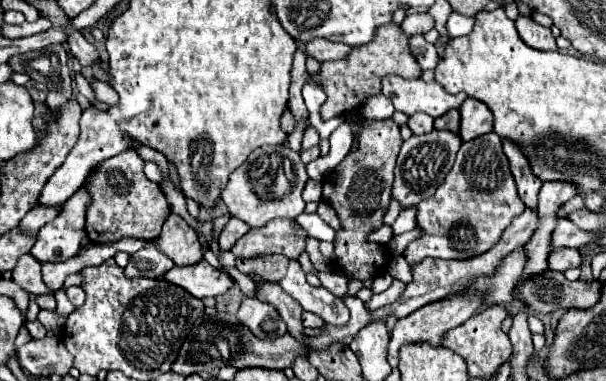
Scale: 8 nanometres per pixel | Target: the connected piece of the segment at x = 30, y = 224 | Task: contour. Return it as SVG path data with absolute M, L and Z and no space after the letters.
M34 205L26 213L26 217L20 221L20 227L24 231L34 231L36 233L42 225L46 225L48 221L52 221L60 211L62 211L62 207L38 207L38 205Z

